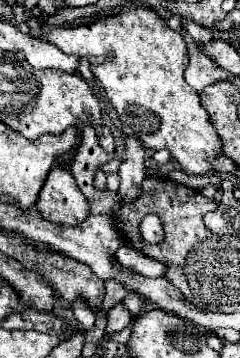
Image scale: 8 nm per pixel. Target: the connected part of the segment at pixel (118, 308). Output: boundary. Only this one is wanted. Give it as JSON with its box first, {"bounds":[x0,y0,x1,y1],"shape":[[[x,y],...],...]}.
{"bounds":[105,302,131,334],"shape":[[[119,302],[119,304],[115,304],[115,306],[107,312],[107,328],[105,328],[105,332],[107,332],[107,334],[119,332],[119,330],[123,330],[129,322],[131,322],[129,310],[123,306],[123,302]]]}

